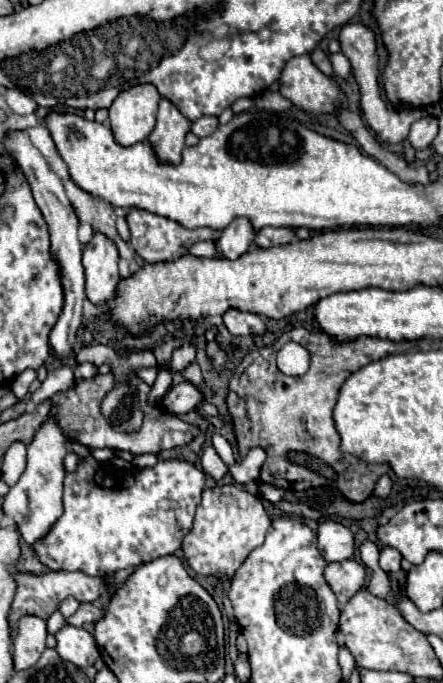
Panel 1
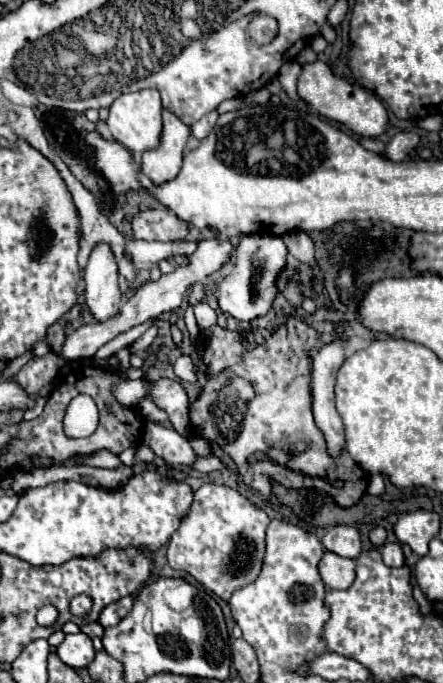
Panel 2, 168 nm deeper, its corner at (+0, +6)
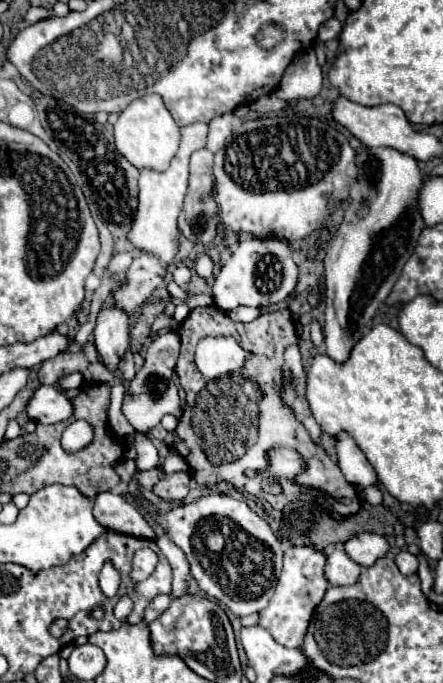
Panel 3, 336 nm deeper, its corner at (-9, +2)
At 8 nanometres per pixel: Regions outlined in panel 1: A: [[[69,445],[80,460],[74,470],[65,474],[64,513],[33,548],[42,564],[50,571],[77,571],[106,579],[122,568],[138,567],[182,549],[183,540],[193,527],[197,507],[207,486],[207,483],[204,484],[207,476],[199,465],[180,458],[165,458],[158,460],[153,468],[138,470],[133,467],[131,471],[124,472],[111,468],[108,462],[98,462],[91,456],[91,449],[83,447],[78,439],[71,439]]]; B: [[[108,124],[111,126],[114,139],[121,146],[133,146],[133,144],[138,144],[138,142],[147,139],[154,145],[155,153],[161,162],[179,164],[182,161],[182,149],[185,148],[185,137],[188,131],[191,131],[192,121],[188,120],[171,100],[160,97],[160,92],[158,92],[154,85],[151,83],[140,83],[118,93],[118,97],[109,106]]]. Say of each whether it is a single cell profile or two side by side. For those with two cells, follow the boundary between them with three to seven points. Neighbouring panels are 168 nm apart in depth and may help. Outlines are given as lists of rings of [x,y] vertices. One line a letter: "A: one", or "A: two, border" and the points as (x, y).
A: one
B: two, border (161, 97), (157, 105), (155, 123), (147, 138)

